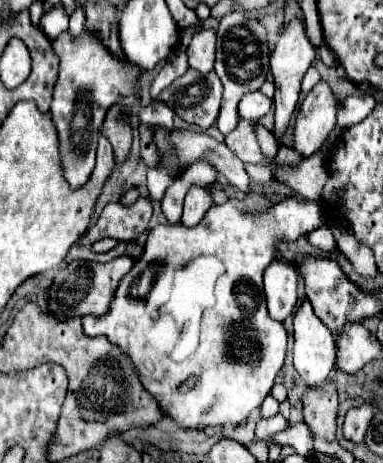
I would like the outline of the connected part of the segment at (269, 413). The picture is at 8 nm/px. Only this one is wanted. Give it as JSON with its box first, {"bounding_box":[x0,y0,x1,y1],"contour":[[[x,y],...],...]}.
{"bounding_box":[261,395,279,419],"contour":[[[271,395],[263,401],[263,405],[261,405],[261,419],[269,419],[269,417],[273,417],[273,415],[277,415],[277,411],[279,411],[279,401],[275,401]]]}

